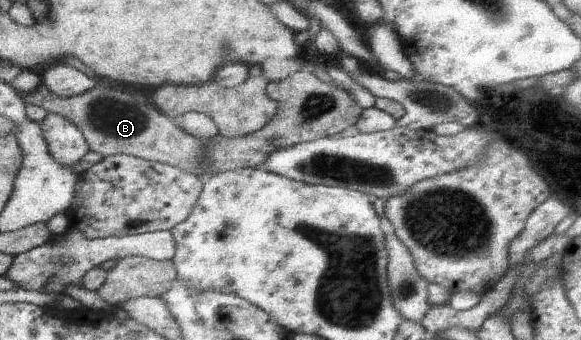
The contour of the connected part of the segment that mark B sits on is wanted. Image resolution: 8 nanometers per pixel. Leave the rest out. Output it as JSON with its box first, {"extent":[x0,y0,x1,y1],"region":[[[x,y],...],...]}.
{"extent":[20,85,205,173],"region":[[[96,85],[91,90],[77,96],[69,98],[59,98],[54,94],[51,97],[44,97],[38,92],[38,89],[28,94],[20,94],[22,101],[28,104],[34,104],[44,109],[45,113],[53,113],[67,120],[70,120],[82,132],[90,150],[99,153],[102,158],[114,154],[126,154],[127,156],[136,156],[143,160],[152,160],[163,164],[170,164],[182,168],[185,172],[197,173],[205,164],[204,141],[184,133],[166,114],[159,112],[153,105],[147,102],[146,96],[140,93],[130,93],[128,89],[115,89],[105,85]]]}

